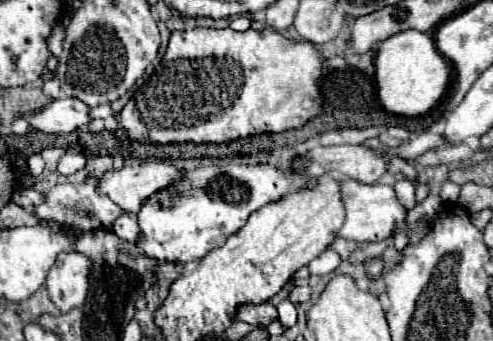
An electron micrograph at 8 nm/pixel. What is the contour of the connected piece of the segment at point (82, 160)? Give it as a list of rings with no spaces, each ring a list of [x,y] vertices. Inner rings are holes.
[[[66,150],[66,154],[62,156],[62,160],[60,160],[60,164],[58,164],[58,172],[64,174],[64,176],[76,174],[80,168],[86,166],[86,160],[88,160],[86,154],[74,152],[74,150]]]

